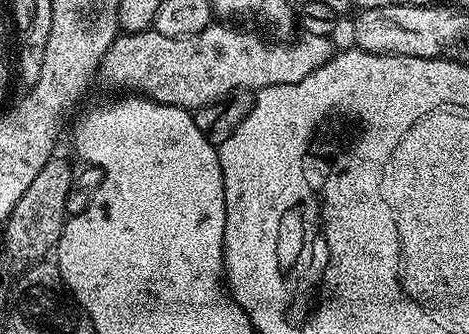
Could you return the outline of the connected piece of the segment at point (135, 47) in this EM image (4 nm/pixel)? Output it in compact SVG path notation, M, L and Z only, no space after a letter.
M210 22L209 27L187 37L163 37L163 33L152 29L118 34L103 57L100 78L105 78L107 86L118 87L121 93L140 93L163 105L196 109L217 103L235 91L256 93L263 87L303 81L335 54L330 37L302 34L301 39L268 43L253 31L240 31L221 23L224 22Z

